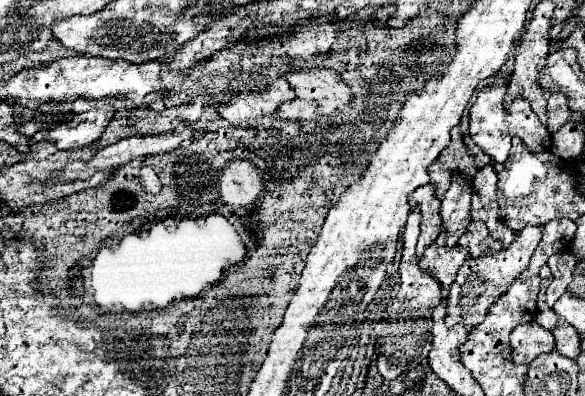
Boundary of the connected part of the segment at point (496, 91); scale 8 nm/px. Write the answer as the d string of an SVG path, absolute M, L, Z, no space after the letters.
M499 77L493 85L483 87L477 93L475 103L469 109L469 117L471 117L471 125L469 125L469 133L471 139L495 161L495 163L503 163L509 157L509 147L511 147L511 139L513 137L521 137L523 143L529 147L529 151L549 151L551 149L551 135L547 131L547 127L539 121L539 117L533 113L531 105L527 99L517 97L511 107L507 109L503 103L503 97L507 93L507 85L509 79L507 77Z

